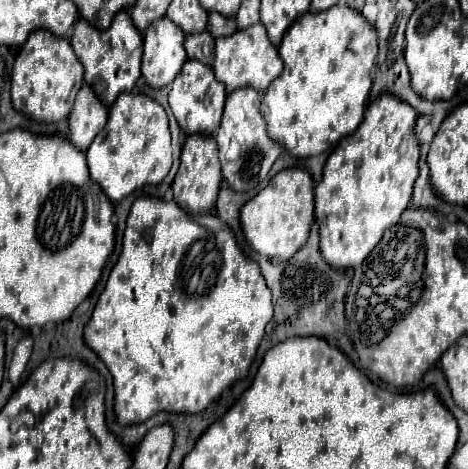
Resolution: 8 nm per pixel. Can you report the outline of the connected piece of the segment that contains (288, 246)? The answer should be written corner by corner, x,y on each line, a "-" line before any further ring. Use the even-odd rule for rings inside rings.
283,169
269,181
269,185
263,191
259,191
253,199
249,199
241,207
241,229
249,247
269,259
279,261
291,259
309,237
309,227
313,223
313,187
315,185
307,169

